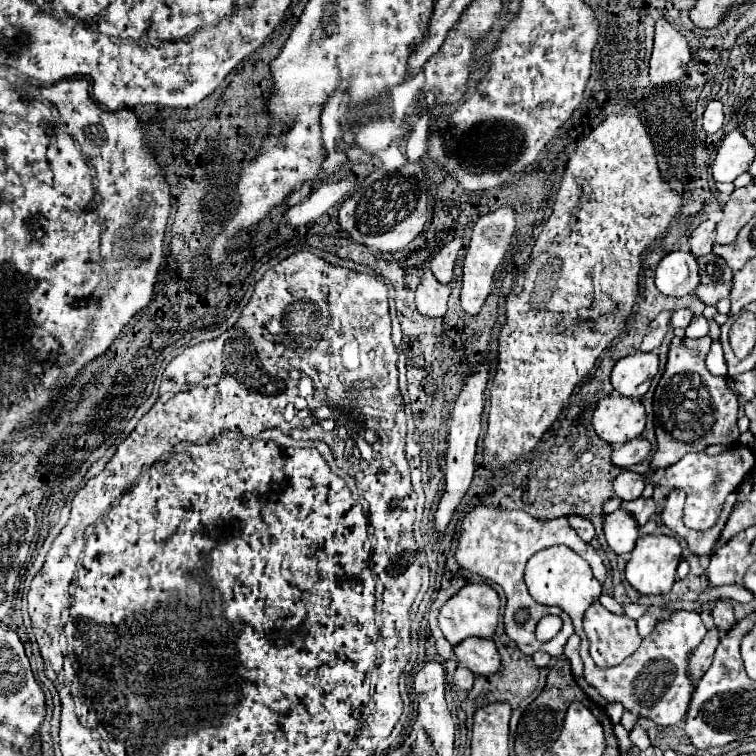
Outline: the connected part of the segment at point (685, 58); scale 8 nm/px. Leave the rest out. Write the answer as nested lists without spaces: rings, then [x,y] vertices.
[[[665,17],[655,21],[655,45],[651,53],[651,71],[659,81],[677,81],[691,59],[687,39]]]

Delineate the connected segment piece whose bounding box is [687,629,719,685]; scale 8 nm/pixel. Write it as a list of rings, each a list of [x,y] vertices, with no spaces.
[[[709,629],[705,639],[697,645],[697,649],[693,649],[689,653],[689,665],[687,665],[687,675],[693,681],[693,685],[699,683],[699,679],[703,677],[703,673],[711,667],[713,661],[713,651],[719,645],[719,633],[717,629]]]

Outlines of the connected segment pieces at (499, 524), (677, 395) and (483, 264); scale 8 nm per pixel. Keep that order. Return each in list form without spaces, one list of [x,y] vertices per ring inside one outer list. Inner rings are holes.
[[[479,503],[479,505],[471,505],[465,519],[461,521],[459,545],[457,545],[455,557],[463,569],[467,569],[475,575],[481,575],[483,579],[503,587],[505,597],[507,597],[505,619],[503,619],[505,633],[525,655],[531,655],[535,651],[547,651],[551,657],[561,657],[567,639],[573,635],[571,617],[565,611],[561,611],[559,607],[547,607],[547,605],[537,603],[529,595],[529,591],[525,589],[525,583],[523,583],[523,569],[525,569],[525,563],[529,561],[529,557],[551,545],[567,545],[569,549],[573,549],[577,555],[581,555],[591,565],[597,581],[601,581],[601,583],[605,581],[605,573],[607,573],[605,565],[601,563],[595,549],[589,543],[581,541],[577,537],[577,533],[573,533],[573,529],[569,529],[567,517],[559,517],[553,521],[537,521],[531,515],[527,515],[525,511],[505,511],[505,509],[499,509],[497,505]],[[521,607],[529,607],[529,615],[531,615],[525,625],[515,623],[515,613]],[[545,615],[559,615],[563,619],[563,629],[551,641],[541,643],[535,637],[535,627],[537,627],[537,621]]]
[[[673,337],[669,345],[667,365],[653,395],[657,451],[651,459],[651,473],[677,463],[685,453],[705,451],[705,447],[715,443],[735,445],[739,441],[741,433],[737,429],[737,395],[733,395],[725,385],[725,377],[715,377],[705,369],[709,345],[709,337]]]
[[[507,207],[497,209],[495,213],[489,213],[485,217],[479,217],[473,229],[471,245],[465,255],[463,263],[463,287],[461,287],[461,307],[467,315],[477,315],[489,295],[491,283],[493,283],[493,273],[499,267],[505,251],[509,249],[511,235],[515,231],[515,213]]]

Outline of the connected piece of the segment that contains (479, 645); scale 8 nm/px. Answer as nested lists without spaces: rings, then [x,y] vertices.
[[[469,637],[461,641],[461,645],[453,647],[457,661],[471,669],[475,675],[491,675],[499,671],[499,653],[491,639]]]

